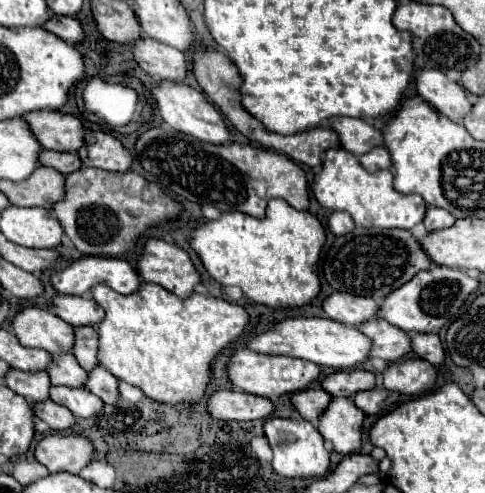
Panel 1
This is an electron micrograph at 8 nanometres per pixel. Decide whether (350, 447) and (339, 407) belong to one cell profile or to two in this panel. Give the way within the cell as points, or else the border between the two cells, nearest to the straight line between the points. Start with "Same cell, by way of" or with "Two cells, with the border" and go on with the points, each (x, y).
Same cell, by way of (336, 436)

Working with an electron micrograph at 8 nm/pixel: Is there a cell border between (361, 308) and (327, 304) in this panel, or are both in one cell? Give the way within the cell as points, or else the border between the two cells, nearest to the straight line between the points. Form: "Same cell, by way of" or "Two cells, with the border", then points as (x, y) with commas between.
Same cell, by way of (344, 305)

